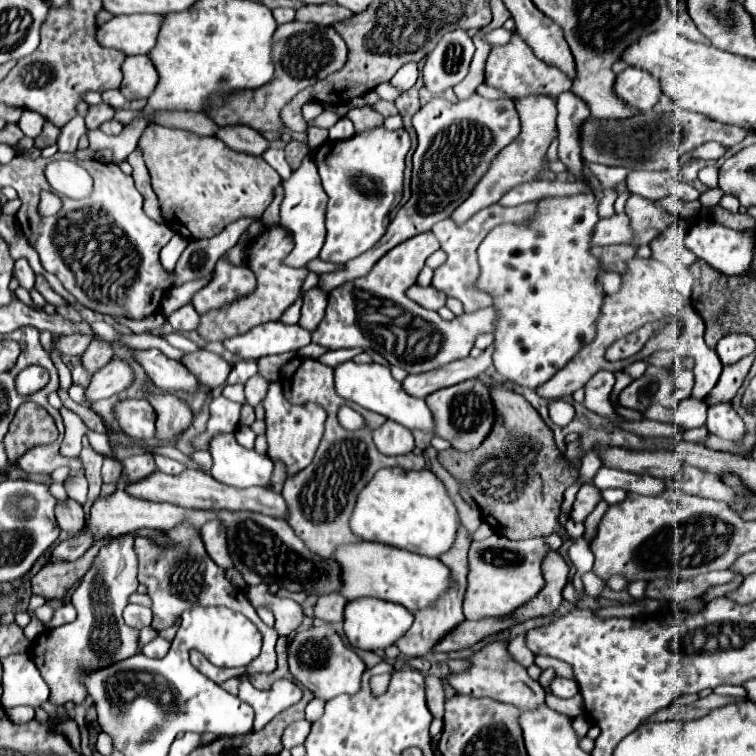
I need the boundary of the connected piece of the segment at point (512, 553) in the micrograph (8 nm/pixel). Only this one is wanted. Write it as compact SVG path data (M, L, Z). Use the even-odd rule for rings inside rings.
M492 534L482 542L472 542L468 550L468 590L464 596L464 616L466 620L480 620L484 616L508 616L514 608L522 606L526 600L534 598L542 590L542 574L540 562L542 556L552 550L560 548L562 538L560 534L550 534L546 538L532 538L532 540L508 540L506 536Z

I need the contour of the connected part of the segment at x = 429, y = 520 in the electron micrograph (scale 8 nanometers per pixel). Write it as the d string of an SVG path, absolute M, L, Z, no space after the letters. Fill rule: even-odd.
M384 468L374 474L370 484L358 494L350 518L350 530L362 540L390 544L432 558L450 550L458 526L460 518L444 484L426 468L420 472Z

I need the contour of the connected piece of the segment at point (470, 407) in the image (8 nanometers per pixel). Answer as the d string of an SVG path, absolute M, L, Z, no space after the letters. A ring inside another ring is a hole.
M476 378L450 388L442 388L426 398L428 408L434 418L434 434L448 440L452 448L468 452L478 448L478 444L488 436L494 424L494 406L490 404L490 390Z

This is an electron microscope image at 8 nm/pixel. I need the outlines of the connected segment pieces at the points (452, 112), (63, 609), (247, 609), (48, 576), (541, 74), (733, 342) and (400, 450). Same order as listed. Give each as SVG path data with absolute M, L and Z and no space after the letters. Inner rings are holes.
M478 94L456 104L444 98L432 98L414 114L412 124L418 134L418 148L414 152L410 200L398 210L386 234L378 240L378 244L374 244L374 248L346 262L342 270L320 274L316 286L322 292L330 292L348 280L366 276L388 250L408 240L410 236L428 232L436 222L448 218L470 196L472 188L486 174L502 148L506 148L520 134L520 118L510 98L492 102Z
M66 602L66 604L62 604L62 606L54 612L54 618L50 620L48 628L56 628L56 626L62 626L62 624L68 624L68 622L72 622L74 618L76 618L76 610L74 610L74 606L72 606L70 602Z
M180 524L180 526L170 530L170 540L172 540L172 546L158 546L148 536L146 538L144 536L136 538L136 552L138 552L138 560L140 560L138 582L148 588L148 596L152 598L152 614L154 614L152 628L160 632L160 630L166 630L166 628L174 626L174 622L182 616L182 612L192 608L192 606L226 606L226 608L238 610L248 620L252 620L256 624L256 628L260 630L260 634L262 634L260 656L254 658L242 670L212 666L198 650L190 650L190 662L196 666L196 670L200 670L204 676L210 676L210 680L216 682L216 684L222 684L228 678L234 678L238 672L248 674L248 676L252 676L256 672L274 672L274 666L276 666L274 644L278 640L276 630L266 626L258 618L258 614L256 614L254 606L248 602L248 598L242 592L238 594L238 588L234 588L226 580L224 570L220 566L216 566L216 562L208 556L206 548L204 548L204 542L202 542L202 536L200 536L200 530L196 530L196 528L188 526L188 524Z
M100 540L92 550L88 550L84 556L80 556L74 562L58 562L58 564L46 564L34 578L32 578L32 594L42 596L46 602L58 600L64 602L66 594L74 584L86 574L86 570L92 564L94 554L98 554L98 548L102 548L106 540Z
M512 32L512 40L508 44L492 48L486 60L486 84L508 92L512 98L526 98L526 96L558 98L562 92L570 90L572 86L570 78L560 68L536 58L530 46L520 38L518 32Z
M728 334L718 342L716 352L724 366L734 364L750 352L754 352L754 338L750 334Z
M386 420L380 428L374 430L374 444L384 454L404 454L412 452L414 438L408 428L402 428L400 424Z

